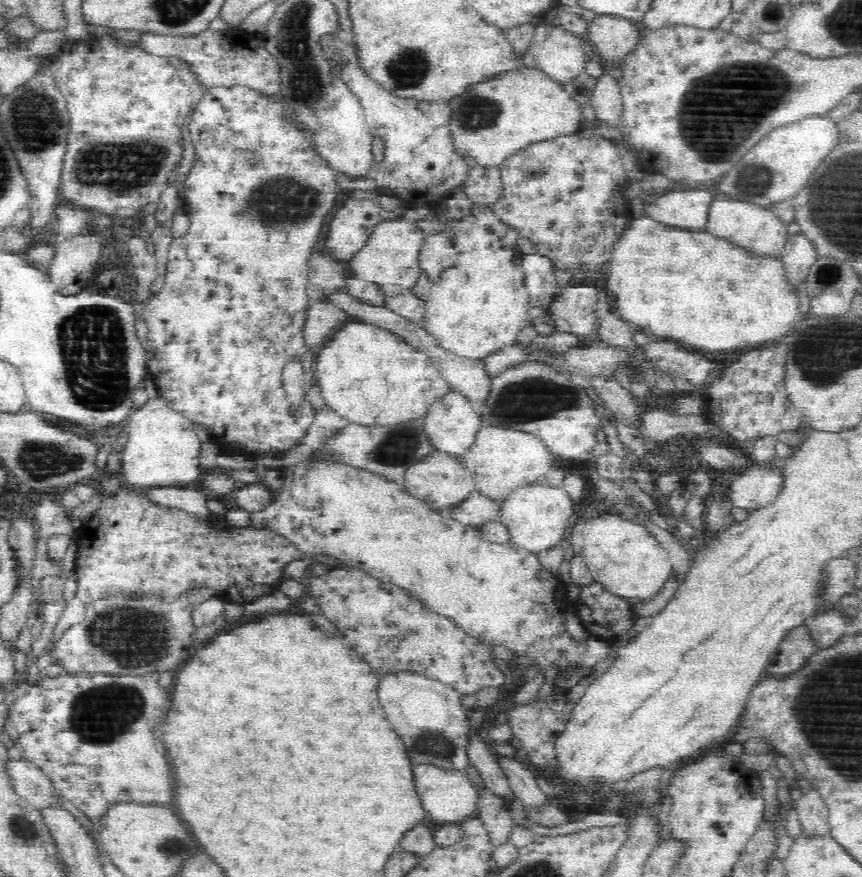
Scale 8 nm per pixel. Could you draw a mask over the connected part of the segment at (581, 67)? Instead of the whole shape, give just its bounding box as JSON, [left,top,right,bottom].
[534,27,588,84]

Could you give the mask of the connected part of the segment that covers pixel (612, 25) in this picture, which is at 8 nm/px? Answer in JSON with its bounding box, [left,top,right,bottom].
[586,15,642,64]

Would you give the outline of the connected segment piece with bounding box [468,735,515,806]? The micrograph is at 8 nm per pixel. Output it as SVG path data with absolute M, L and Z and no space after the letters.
M470 735L468 742L470 762L480 772L483 786L494 796L501 798L505 806L515 798L507 776L498 763L498 756L491 754L488 746L478 735Z

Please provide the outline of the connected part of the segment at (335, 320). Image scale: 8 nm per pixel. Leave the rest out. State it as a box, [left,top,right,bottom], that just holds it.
[304,302,349,348]

